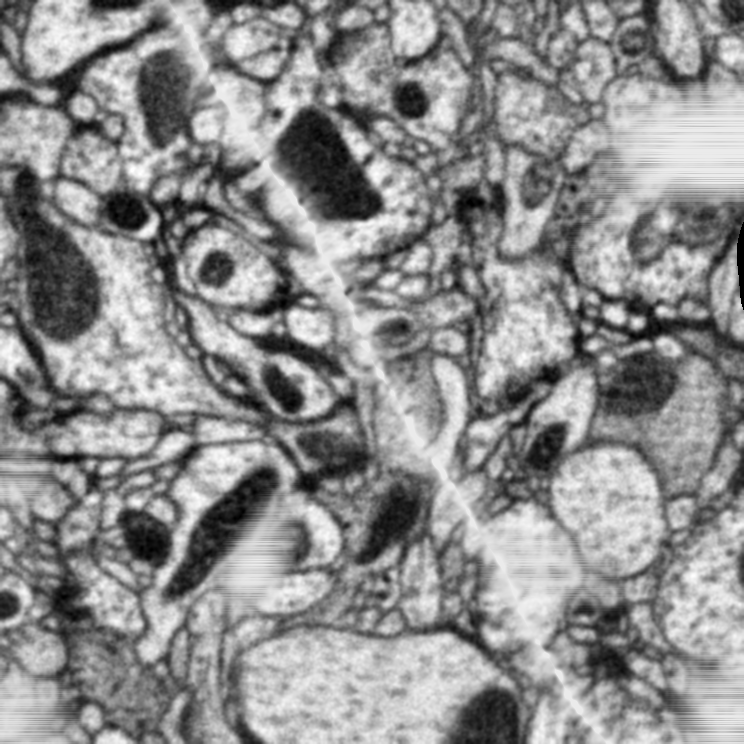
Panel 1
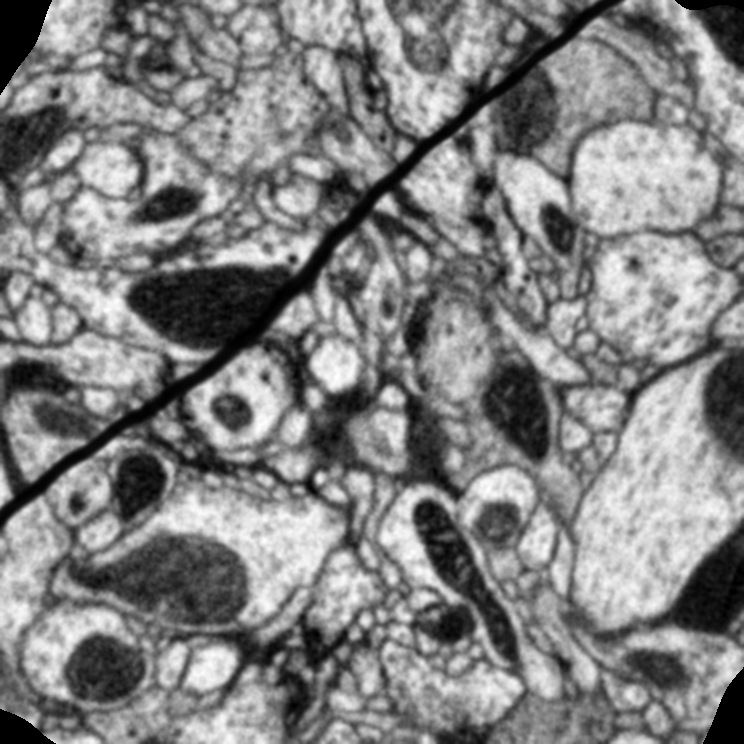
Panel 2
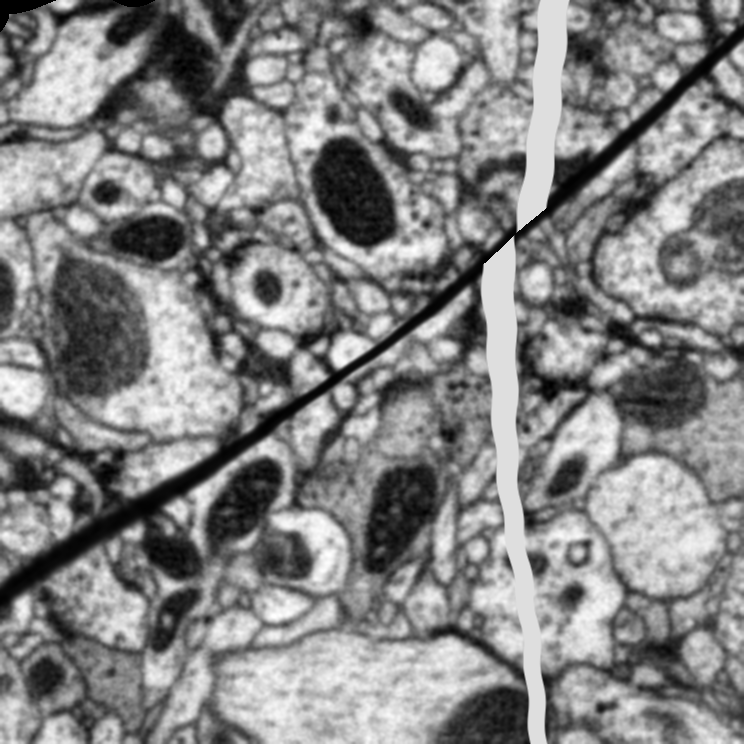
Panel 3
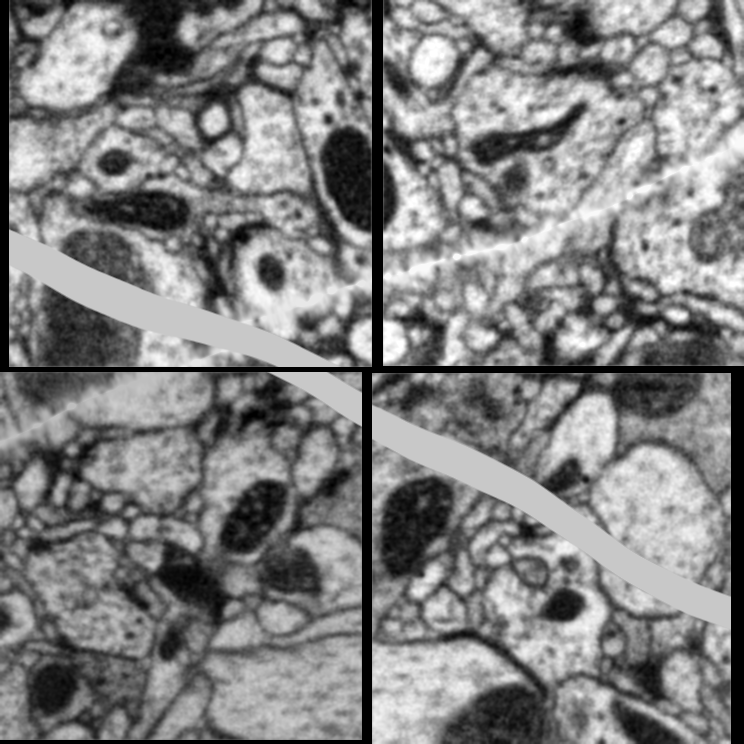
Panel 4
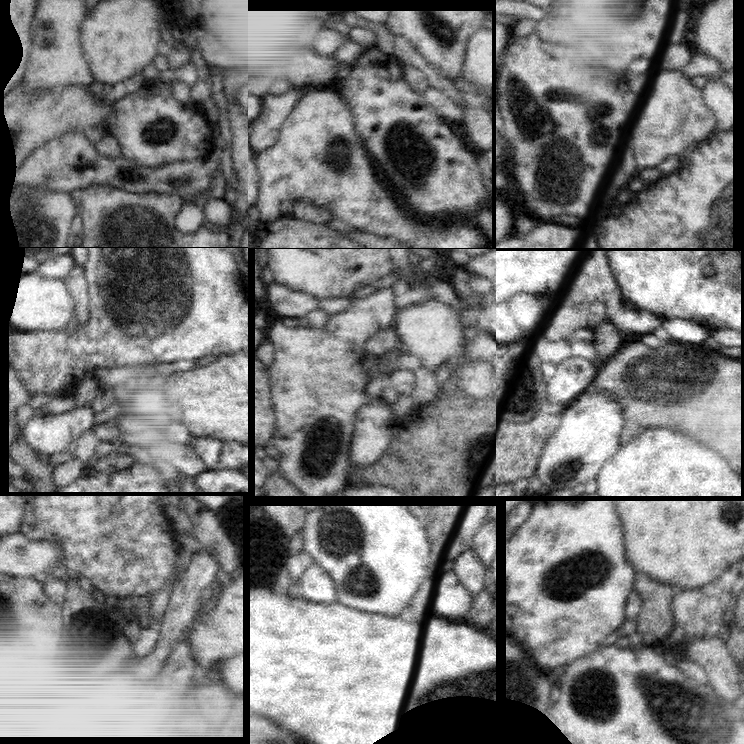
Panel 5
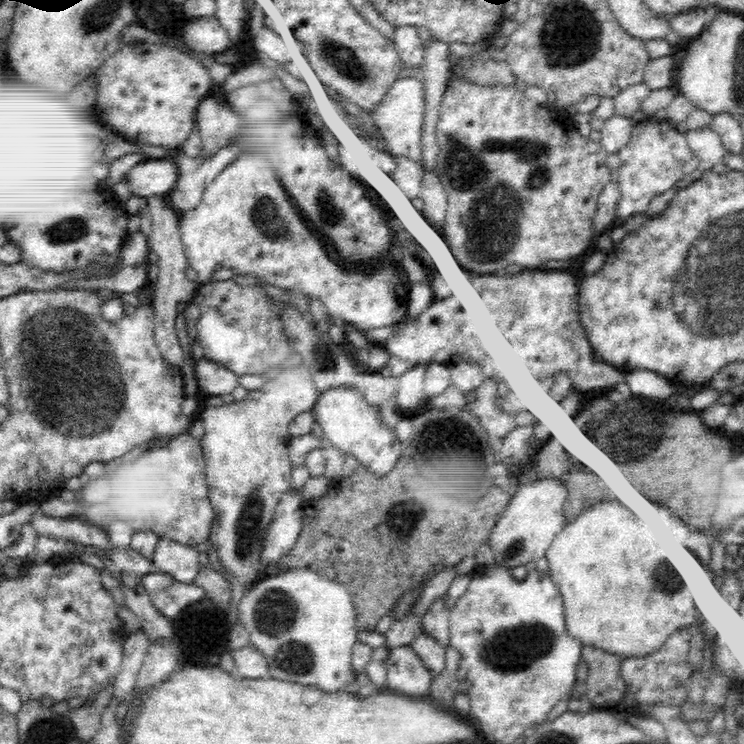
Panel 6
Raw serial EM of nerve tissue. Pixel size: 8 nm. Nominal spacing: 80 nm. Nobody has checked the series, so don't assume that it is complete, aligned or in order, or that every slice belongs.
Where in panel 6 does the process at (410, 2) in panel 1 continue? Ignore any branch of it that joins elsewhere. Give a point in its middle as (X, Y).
(399, 117)

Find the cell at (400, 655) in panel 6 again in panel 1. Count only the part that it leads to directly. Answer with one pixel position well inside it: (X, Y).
(420, 576)

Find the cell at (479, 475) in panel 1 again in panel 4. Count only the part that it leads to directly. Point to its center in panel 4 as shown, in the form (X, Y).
(481, 542)

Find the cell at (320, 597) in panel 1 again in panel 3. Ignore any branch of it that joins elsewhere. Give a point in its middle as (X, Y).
(274, 605)

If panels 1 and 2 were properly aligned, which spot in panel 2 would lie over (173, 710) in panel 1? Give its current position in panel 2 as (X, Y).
(610, 680)

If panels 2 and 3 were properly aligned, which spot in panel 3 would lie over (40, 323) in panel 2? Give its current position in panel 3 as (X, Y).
(271, 75)

